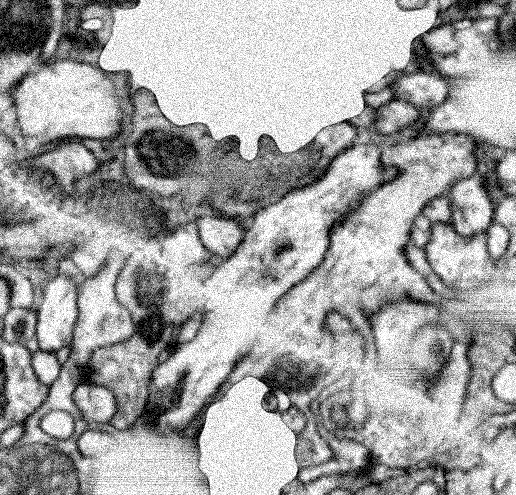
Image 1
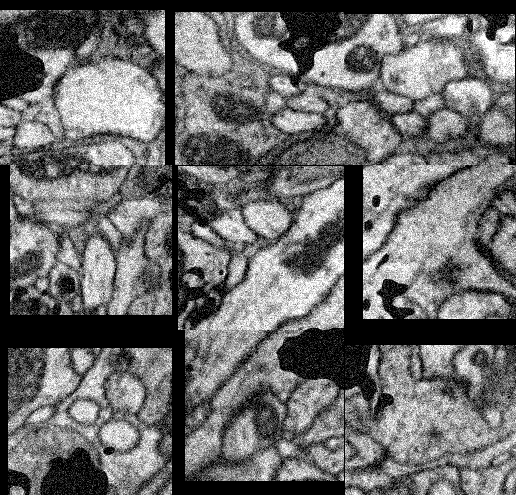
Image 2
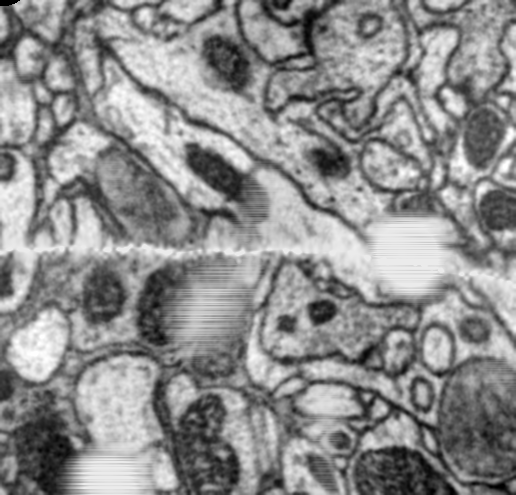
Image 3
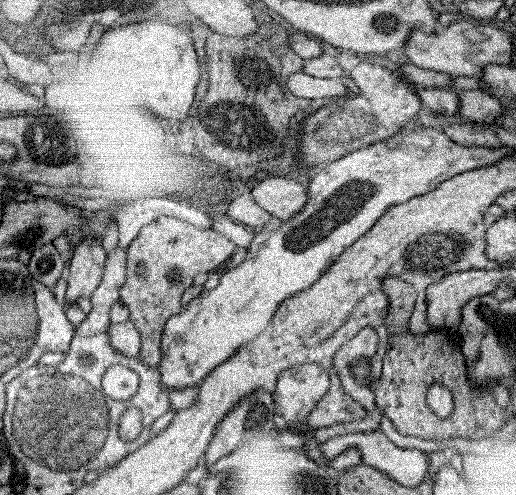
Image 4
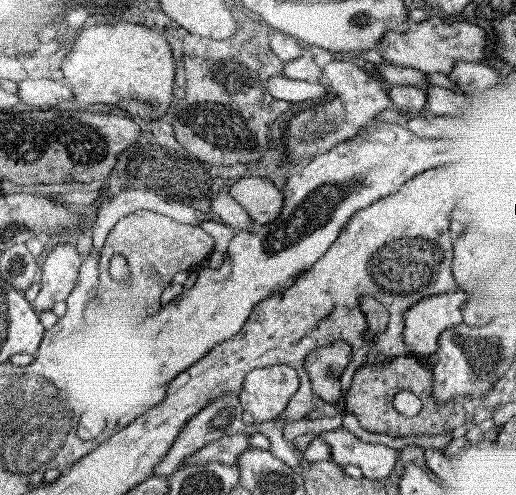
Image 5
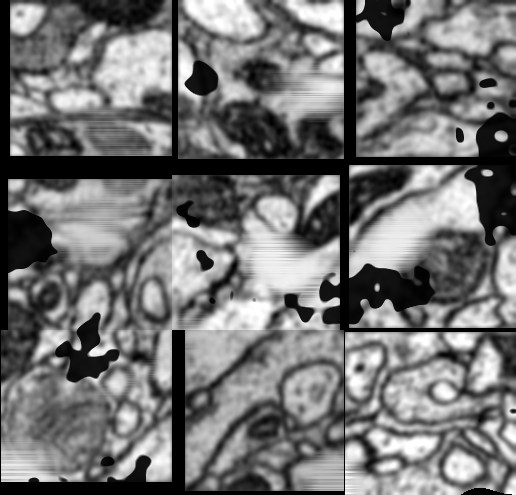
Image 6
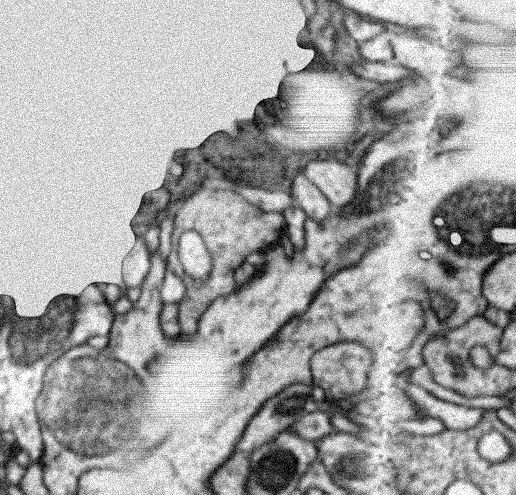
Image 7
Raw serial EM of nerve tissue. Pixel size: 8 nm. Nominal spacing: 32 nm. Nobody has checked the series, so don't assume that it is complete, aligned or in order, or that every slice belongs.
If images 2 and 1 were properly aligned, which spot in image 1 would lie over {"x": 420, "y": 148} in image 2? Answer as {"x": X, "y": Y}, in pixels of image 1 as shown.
{"x": 375, "y": 139}

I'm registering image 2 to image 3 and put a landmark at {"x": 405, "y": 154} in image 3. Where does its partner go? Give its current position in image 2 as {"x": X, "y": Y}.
{"x": 319, "y": 420}

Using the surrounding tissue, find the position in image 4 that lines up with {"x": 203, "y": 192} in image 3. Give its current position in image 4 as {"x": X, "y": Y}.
{"x": 325, "y": 187}

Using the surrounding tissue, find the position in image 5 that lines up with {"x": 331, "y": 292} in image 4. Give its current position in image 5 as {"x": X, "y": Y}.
{"x": 304, "y": 299}

